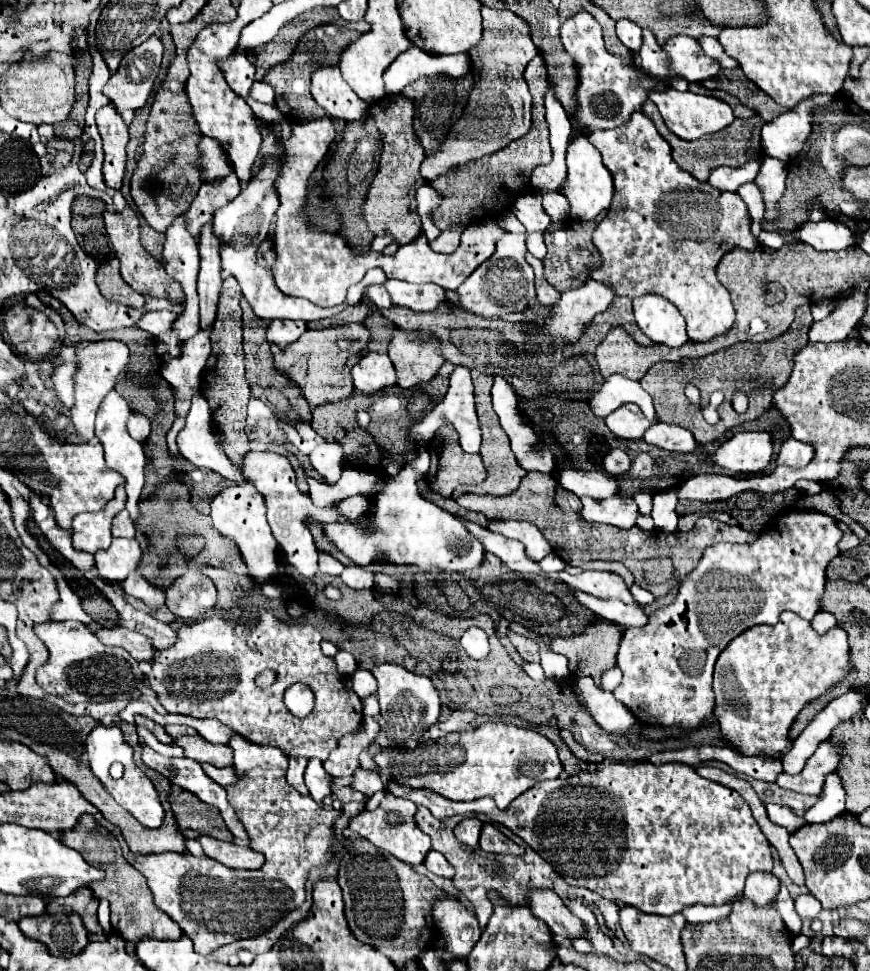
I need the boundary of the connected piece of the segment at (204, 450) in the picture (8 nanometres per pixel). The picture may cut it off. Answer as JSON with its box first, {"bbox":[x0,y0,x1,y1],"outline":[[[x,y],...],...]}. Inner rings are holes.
{"bbox":[177,392,243,482],"outline":[[[197,392],[191,398],[191,410],[187,414],[185,426],[177,436],[181,454],[193,466],[211,468],[233,482],[243,482],[243,478],[239,478],[239,470],[235,470],[227,456],[219,448],[215,448],[215,440],[209,430],[209,416],[211,412],[207,400],[203,398],[201,392]]]}

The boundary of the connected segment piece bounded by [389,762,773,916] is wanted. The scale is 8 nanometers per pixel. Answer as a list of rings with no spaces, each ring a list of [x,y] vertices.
[[[615,762],[615,764],[609,764],[605,766],[603,770],[599,772],[579,772],[575,776],[567,776],[567,778],[555,778],[555,780],[547,780],[547,782],[537,782],[531,790],[527,790],[525,794],[521,794],[519,798],[513,800],[513,804],[509,806],[509,810],[499,810],[495,806],[495,802],[491,798],[481,798],[481,800],[471,800],[471,802],[453,802],[453,800],[447,800],[431,790],[415,790],[415,788],[407,788],[407,786],[399,786],[395,782],[389,784],[389,790],[395,794],[395,796],[401,796],[401,798],[407,798],[411,802],[415,802],[417,806],[425,806],[431,810],[431,814],[435,818],[449,818],[449,816],[457,816],[457,814],[485,814],[493,824],[503,824],[507,826],[511,832],[515,832],[519,838],[523,838],[543,860],[547,860],[553,870],[571,886],[583,886],[583,888],[589,888],[593,892],[597,892],[599,896],[607,898],[607,900],[613,900],[613,902],[623,902],[625,906],[633,906],[641,912],[647,912],[647,914],[661,914],[661,916],[671,916],[671,914],[677,914],[681,912],[683,908],[687,906],[693,906],[693,904],[713,904],[713,906],[721,906],[721,904],[727,904],[731,902],[735,896],[739,896],[743,892],[743,884],[745,884],[745,878],[751,874],[751,872],[771,872],[773,870],[773,858],[771,858],[771,844],[767,842],[767,838],[763,836],[763,832],[759,830],[753,814],[751,814],[751,808],[747,806],[747,802],[743,802],[743,798],[719,784],[719,782],[711,782],[707,778],[701,778],[695,768],[691,766],[683,766],[683,764],[663,764],[663,766],[655,766],[651,762],[635,762],[635,764],[625,764],[625,762]]]

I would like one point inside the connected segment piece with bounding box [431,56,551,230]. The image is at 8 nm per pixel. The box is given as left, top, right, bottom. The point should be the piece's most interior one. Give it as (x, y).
(500, 175)

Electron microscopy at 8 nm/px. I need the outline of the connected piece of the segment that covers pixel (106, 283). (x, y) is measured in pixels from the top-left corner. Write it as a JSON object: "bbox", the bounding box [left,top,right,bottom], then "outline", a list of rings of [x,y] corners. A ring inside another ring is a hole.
{"bbox":[97,258,145,310],"outline":[[[117,258],[109,260],[107,264],[103,264],[97,270],[97,286],[107,300],[113,300],[113,302],[125,304],[129,308],[137,308],[137,310],[141,310],[145,306],[145,298],[141,294],[135,294],[135,290],[131,290],[131,286],[127,286],[127,282],[123,282],[123,278],[119,274]]]}

